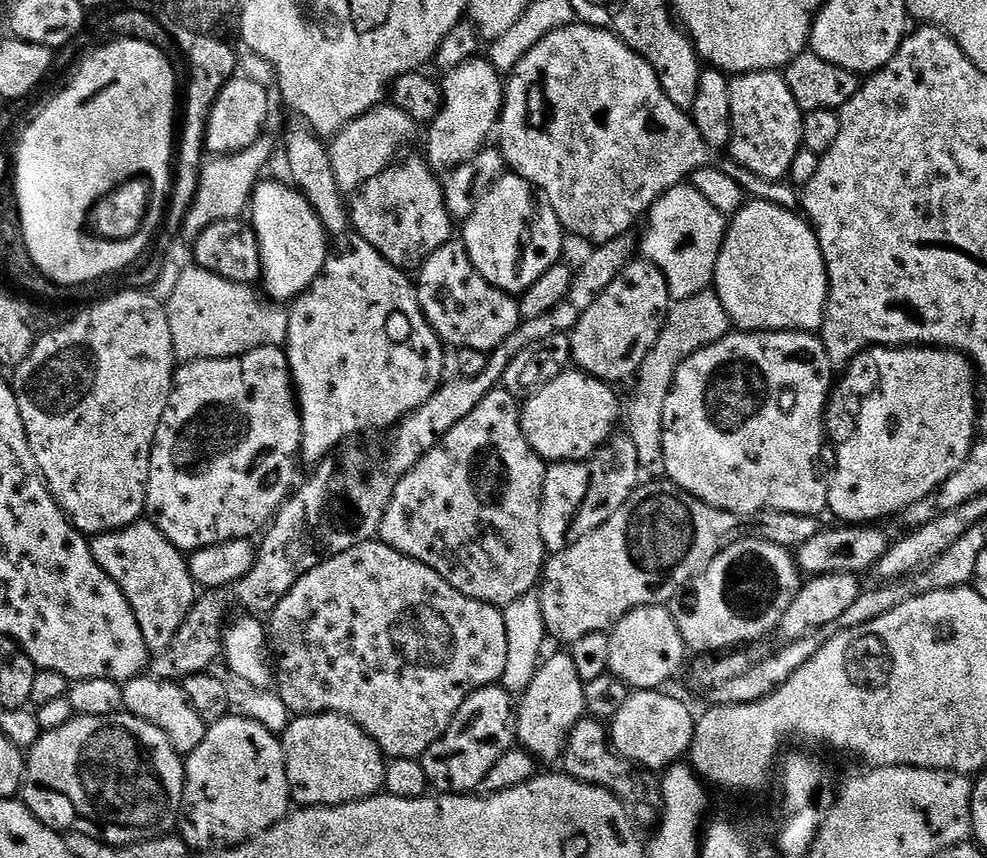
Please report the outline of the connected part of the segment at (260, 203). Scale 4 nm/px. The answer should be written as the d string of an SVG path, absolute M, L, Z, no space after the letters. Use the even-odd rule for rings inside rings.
M257 183L250 201L250 223L260 243L263 291L273 301L292 302L318 278L328 257L330 240L318 214L295 187L264 183Z

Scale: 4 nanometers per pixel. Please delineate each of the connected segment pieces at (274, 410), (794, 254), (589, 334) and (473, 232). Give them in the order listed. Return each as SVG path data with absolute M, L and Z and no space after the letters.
M283 347L256 348L242 356L225 356L223 360L181 363L174 373L174 387L152 447L147 515L184 554L227 540L255 537L259 528L264 530L271 525L297 483L296 462L302 442L300 409Z
M749 199L731 217L716 264L714 291L737 329L819 333L830 268L824 265L825 249L819 235L800 216L768 200Z
M647 258L633 260L571 329L573 361L584 366L588 360L588 375L605 382L619 372L624 376L639 373L646 354L658 342L669 311L670 293L664 272Z
M505 174L483 193L484 201L472 212L472 217L464 224L462 243L468 250L468 257L480 273L495 288L503 292L517 294L532 288L556 263L564 252L566 229L560 223L558 214L539 195L533 192L528 181L515 174Z

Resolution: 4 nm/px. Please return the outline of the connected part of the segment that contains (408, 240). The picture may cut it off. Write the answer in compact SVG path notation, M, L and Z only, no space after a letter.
M427 159L403 160L393 163L382 174L370 178L370 182L362 185L350 200L351 227L366 238L374 246L374 250L378 250L401 270L407 269L407 264L423 265L428 257L453 239L452 216L448 213L447 202L444 201L444 188L436 181L437 173L430 167Z

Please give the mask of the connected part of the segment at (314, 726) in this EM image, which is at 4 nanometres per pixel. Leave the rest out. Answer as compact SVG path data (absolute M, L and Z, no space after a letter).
M309 714L296 716L293 721L284 736L282 732L282 743L290 796L297 805L319 808L355 804L384 788L385 757L355 720L339 714Z

